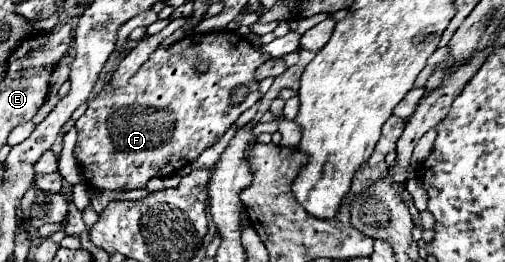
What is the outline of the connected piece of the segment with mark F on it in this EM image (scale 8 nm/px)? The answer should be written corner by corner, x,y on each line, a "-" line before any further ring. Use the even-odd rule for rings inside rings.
188,34
168,48
156,48
126,86
114,90
106,84
74,124
78,132
74,156
88,188
96,192
142,190
148,180
174,176
176,170
194,162
226,134
242,112
260,100
254,72
268,58
270,54
260,52
236,34
-
228,38
234,38
230,56
-
198,60
210,62
210,70
196,74
194,64
-
240,84
250,86
250,94
240,106
232,106
228,104
232,90

